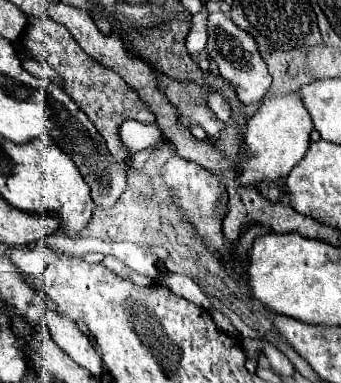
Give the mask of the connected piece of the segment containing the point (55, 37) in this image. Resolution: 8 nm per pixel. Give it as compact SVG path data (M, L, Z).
M41 18L35 20L25 36L23 36L23 50L31 54L31 58L49 64L63 80L63 88L71 94L71 98L75 100L75 104L87 114L87 118L93 122L93 126L99 130L99 134L105 138L107 148L111 152L111 156L123 164L123 168L127 170L127 162L131 160L133 152L123 144L121 136L119 136L119 128L125 120L135 118L141 120L143 124L153 124L155 122L155 114L147 108L147 104L139 98L139 94L135 90L131 90L125 80L115 74L113 70L101 66L97 60L93 60L75 40L73 36L67 32L65 26L53 22L51 18Z

